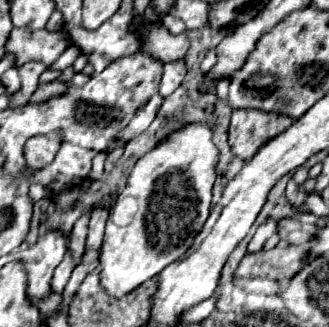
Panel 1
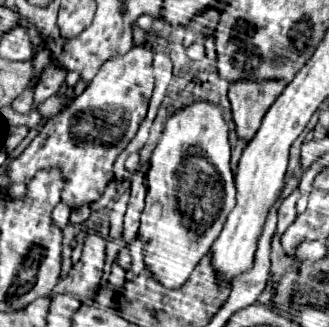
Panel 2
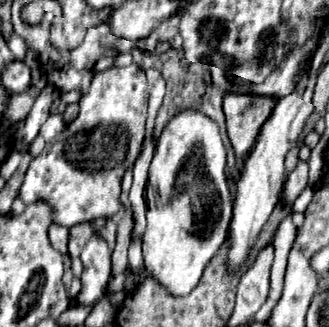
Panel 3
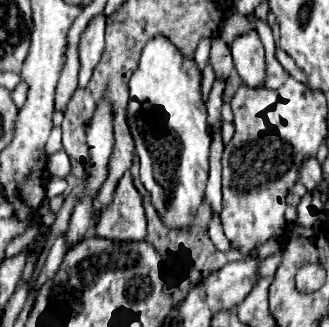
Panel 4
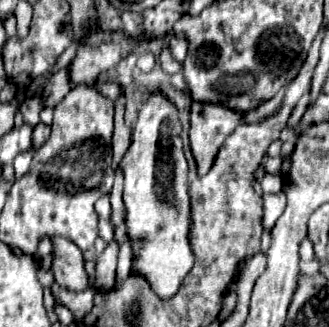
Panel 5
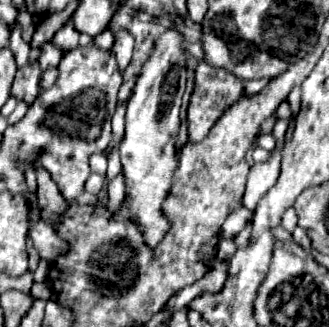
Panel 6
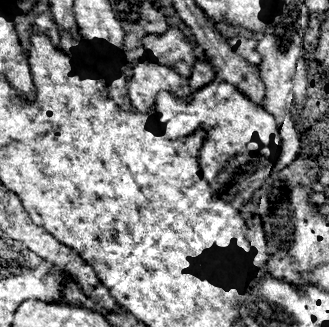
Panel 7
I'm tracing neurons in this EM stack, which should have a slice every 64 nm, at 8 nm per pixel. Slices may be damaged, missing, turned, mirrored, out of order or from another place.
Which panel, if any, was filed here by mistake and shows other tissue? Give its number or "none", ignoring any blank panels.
7

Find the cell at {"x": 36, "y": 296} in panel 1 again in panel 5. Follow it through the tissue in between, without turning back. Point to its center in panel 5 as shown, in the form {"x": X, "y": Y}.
{"x": 69, "y": 265}

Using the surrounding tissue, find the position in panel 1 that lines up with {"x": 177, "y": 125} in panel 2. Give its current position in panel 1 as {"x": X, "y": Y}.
{"x": 171, "y": 135}

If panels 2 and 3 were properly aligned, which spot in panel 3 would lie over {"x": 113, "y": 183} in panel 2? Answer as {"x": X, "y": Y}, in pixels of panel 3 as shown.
{"x": 113, "y": 202}

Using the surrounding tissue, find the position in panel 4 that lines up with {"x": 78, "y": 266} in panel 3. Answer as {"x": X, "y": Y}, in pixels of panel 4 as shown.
{"x": 263, "y": 45}

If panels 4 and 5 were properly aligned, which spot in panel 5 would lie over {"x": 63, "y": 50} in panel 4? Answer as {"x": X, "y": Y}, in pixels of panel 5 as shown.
{"x": 259, "y": 296}

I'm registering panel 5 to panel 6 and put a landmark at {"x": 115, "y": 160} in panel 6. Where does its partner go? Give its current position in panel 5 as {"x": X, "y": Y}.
{"x": 122, "y": 208}

